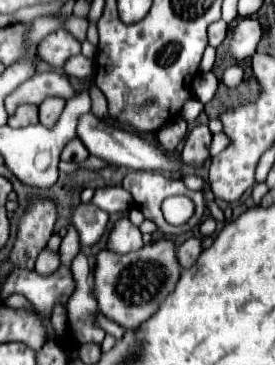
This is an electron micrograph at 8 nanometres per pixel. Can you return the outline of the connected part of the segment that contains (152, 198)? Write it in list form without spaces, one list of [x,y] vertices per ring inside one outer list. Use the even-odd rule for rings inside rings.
[[[132,171],[124,177],[122,187],[132,195],[132,199],[138,205],[138,209],[142,211],[142,215],[146,219],[154,221],[156,227],[168,237],[176,237],[184,231],[190,231],[194,225],[198,225],[198,221],[204,213],[202,193],[186,189],[180,179],[168,179],[168,177],[164,177],[160,173],[154,173],[154,171]],[[170,195],[186,195],[194,201],[194,215],[182,225],[170,225],[162,217],[160,205]]]

